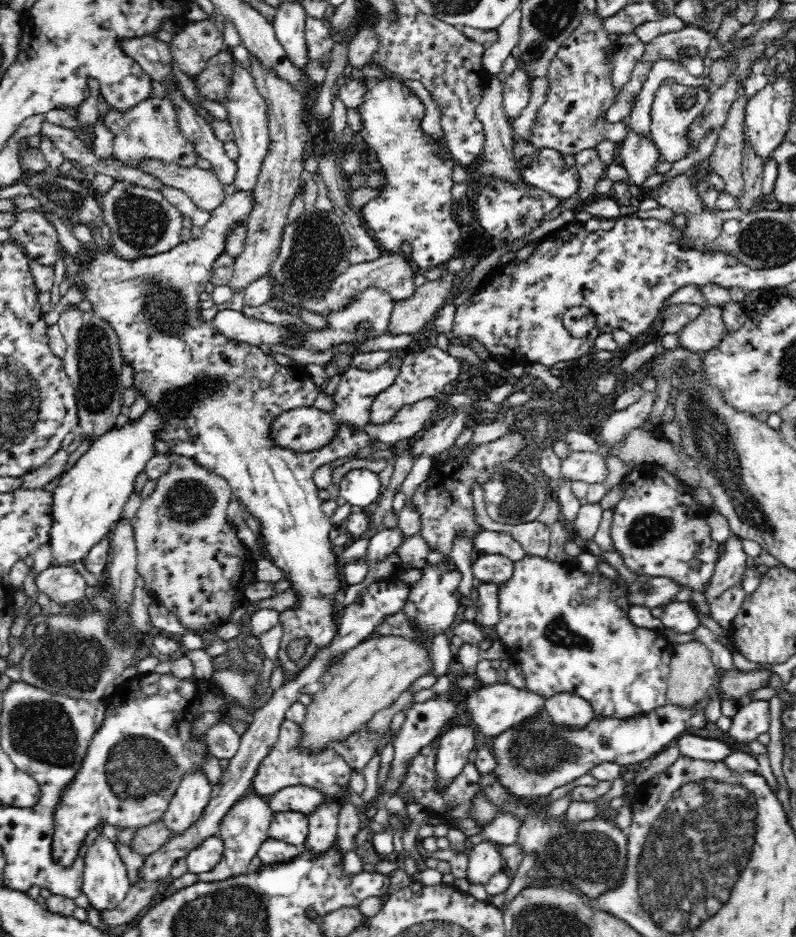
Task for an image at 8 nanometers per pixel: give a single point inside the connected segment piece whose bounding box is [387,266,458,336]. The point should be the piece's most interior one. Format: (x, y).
(410, 315)

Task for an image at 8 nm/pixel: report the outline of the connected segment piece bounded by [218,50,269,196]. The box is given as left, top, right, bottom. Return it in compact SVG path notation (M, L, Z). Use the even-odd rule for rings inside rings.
M231 52L228 61L220 61L218 65L222 67L222 71L226 73L226 90L224 90L224 98L222 102L228 111L227 120L234 132L234 138L239 148L239 155L235 160L237 164L236 176L232 182L222 184L224 196L228 196L240 189L255 188L258 170L262 164L262 158L268 150L269 138L269 120L267 117L267 104L265 98L261 95L256 81L253 79L251 72L244 68L240 62L236 61Z

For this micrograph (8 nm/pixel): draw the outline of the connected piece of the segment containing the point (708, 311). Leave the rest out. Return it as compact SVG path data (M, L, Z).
M708 307L679 333L679 344L690 350L708 352L726 340L730 332L723 318L723 310Z

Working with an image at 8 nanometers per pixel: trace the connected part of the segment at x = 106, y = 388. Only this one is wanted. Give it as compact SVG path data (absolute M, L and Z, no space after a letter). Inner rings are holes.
M68 304L60 314L57 326L67 344L63 361L67 375L75 386L76 401L79 408L79 428L91 440L95 440L115 424L116 416L122 412L123 395L126 388L122 386L122 354L118 333L112 323L98 317L95 311L80 310L77 304Z

